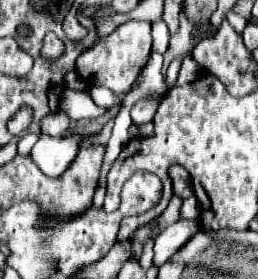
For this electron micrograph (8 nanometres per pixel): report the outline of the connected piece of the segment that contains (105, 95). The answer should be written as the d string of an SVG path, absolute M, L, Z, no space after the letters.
M91 86L89 96L91 96L97 106L101 106L101 108L111 108L111 106L121 106L123 100L125 100L125 96L127 96L127 92L115 94L115 92L111 92L109 88L105 88L105 86Z

